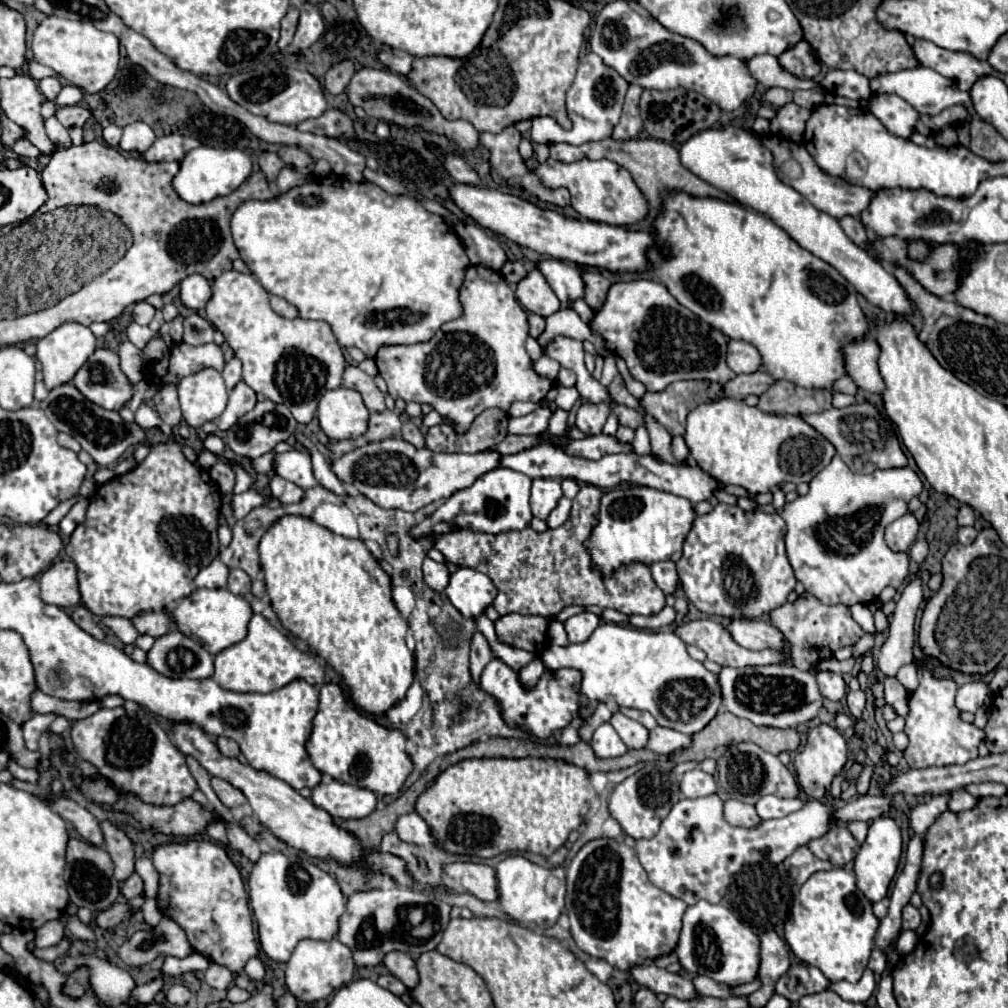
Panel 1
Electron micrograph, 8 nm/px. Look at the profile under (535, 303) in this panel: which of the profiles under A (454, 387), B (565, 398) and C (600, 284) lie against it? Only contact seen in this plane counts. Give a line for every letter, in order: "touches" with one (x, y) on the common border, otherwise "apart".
A: touches (518, 301)
B: apart
C: apart

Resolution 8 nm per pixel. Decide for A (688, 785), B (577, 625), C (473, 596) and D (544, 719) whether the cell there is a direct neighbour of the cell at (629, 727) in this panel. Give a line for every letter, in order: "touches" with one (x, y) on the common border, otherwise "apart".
A: apart
B: apart
C: apart
D: apart

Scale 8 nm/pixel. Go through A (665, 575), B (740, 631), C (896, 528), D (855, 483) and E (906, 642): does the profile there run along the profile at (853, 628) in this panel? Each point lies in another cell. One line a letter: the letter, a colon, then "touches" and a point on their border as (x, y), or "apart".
A: apart
B: touches (781, 632)
C: apart
D: touches (825, 603)
E: apart

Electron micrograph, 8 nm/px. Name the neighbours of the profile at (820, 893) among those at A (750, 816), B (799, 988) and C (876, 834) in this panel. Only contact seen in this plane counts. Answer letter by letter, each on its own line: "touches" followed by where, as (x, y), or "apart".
A: apart
B: touches (814, 967)
C: touches (858, 887)

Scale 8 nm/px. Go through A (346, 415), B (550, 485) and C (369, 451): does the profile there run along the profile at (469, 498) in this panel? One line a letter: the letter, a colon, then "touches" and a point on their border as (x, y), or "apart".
A: apart
B: touches (529, 499)
C: touches (472, 482)

